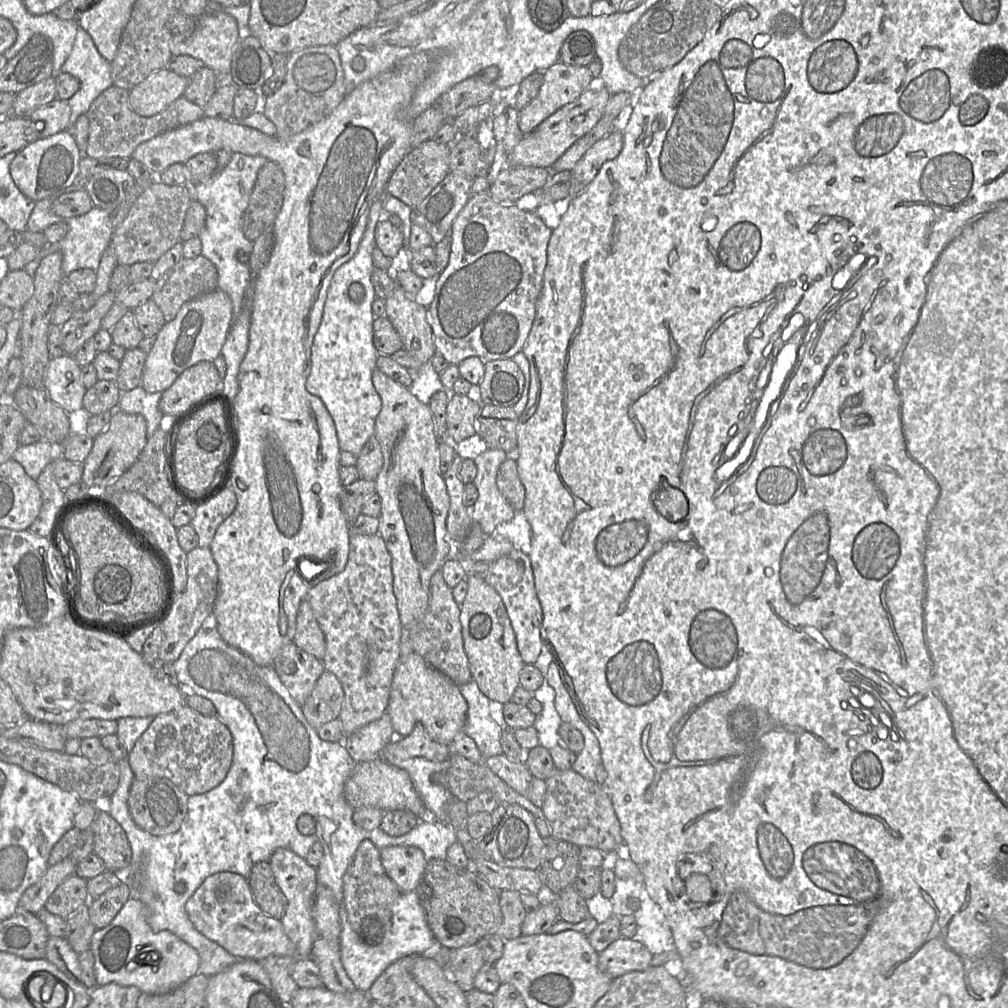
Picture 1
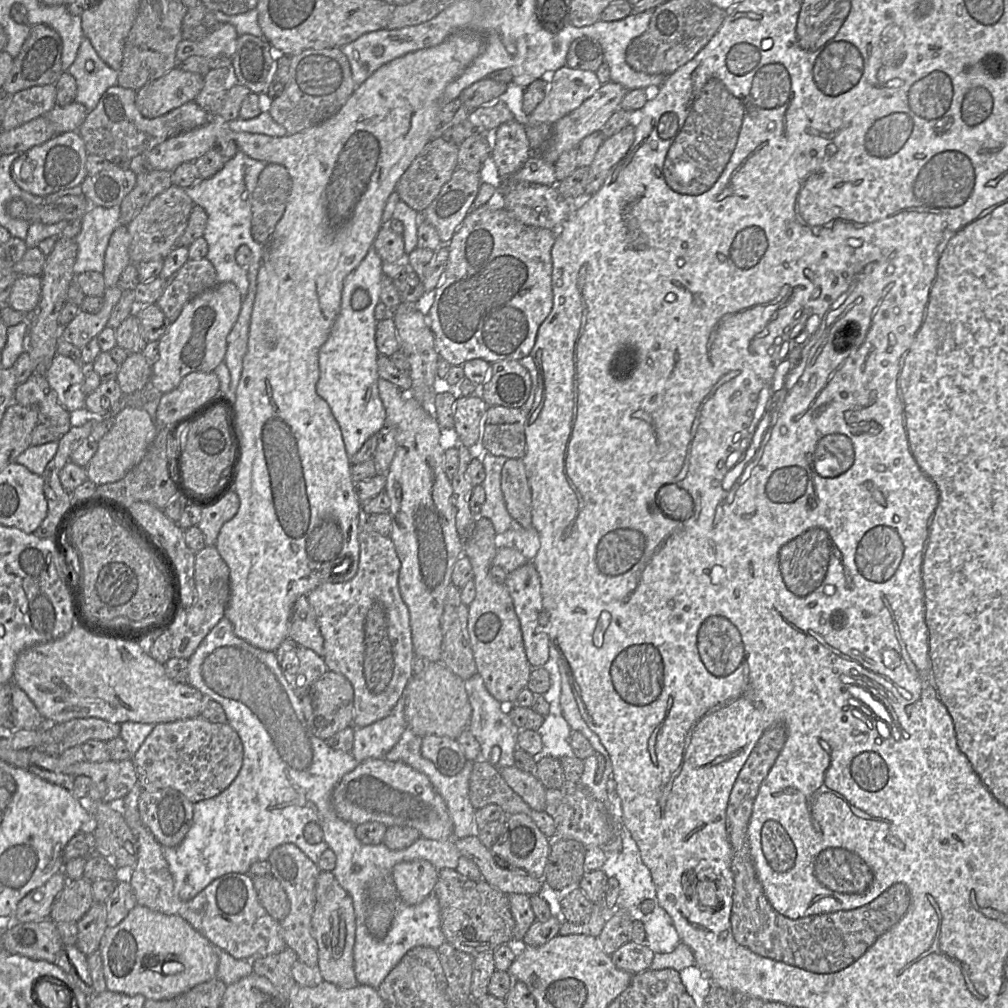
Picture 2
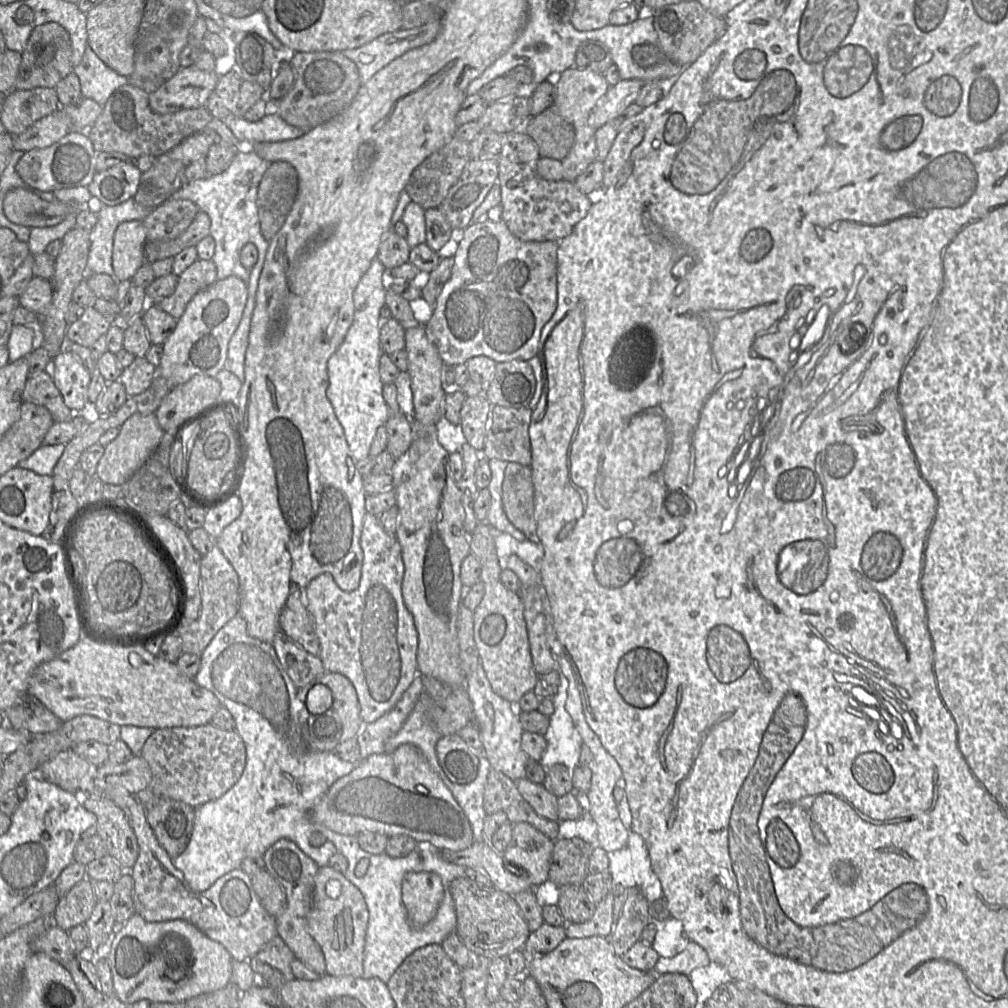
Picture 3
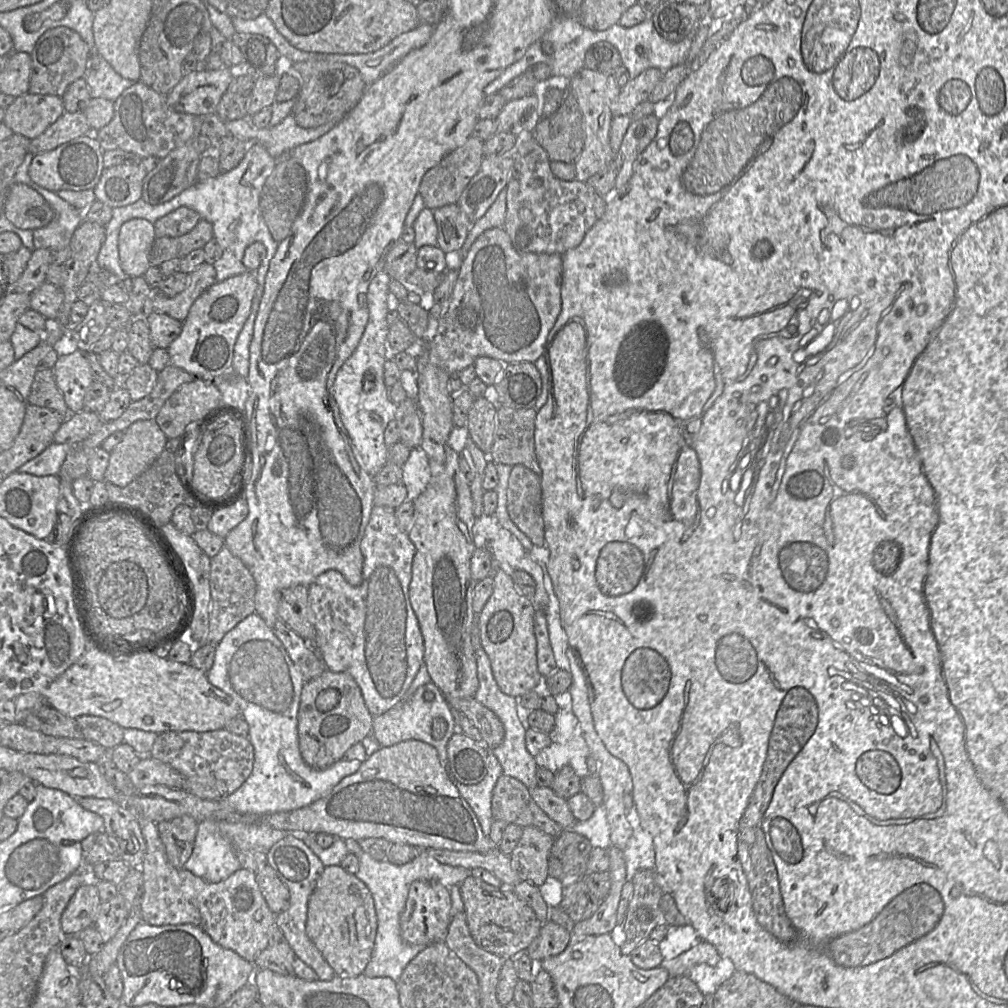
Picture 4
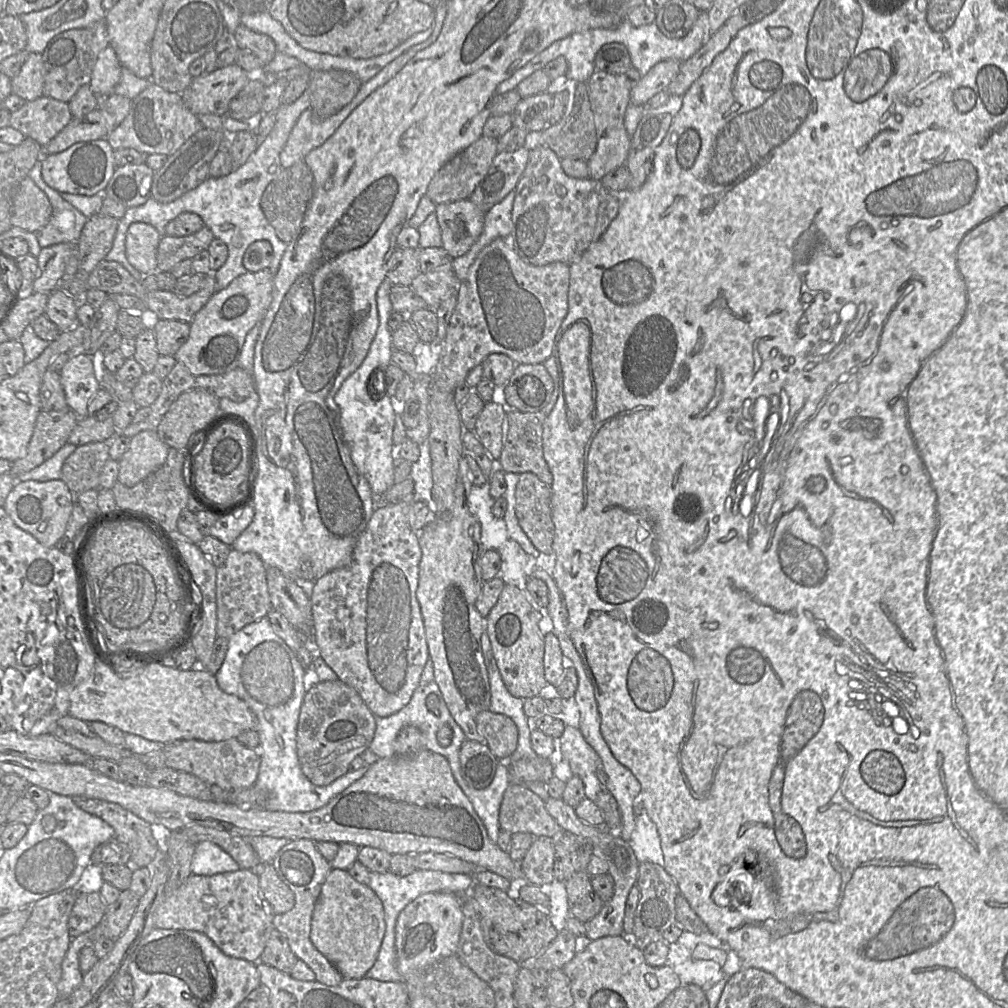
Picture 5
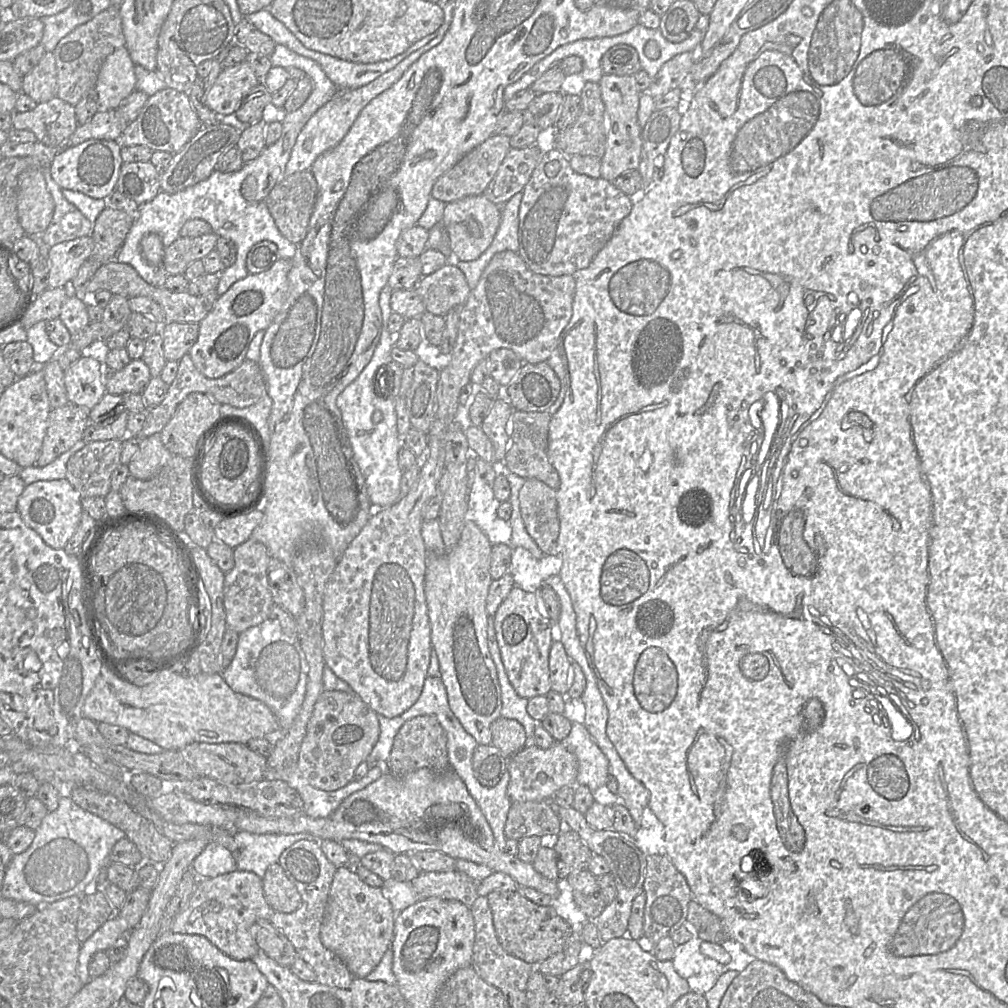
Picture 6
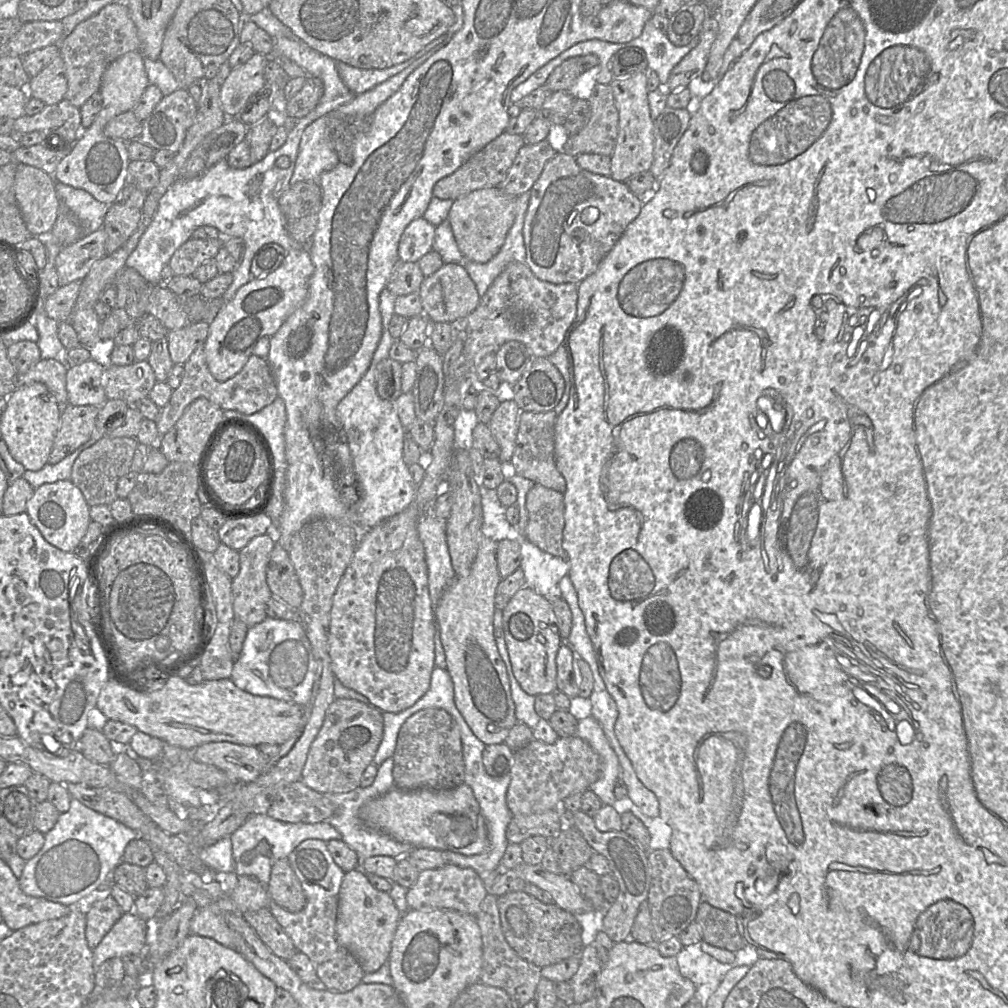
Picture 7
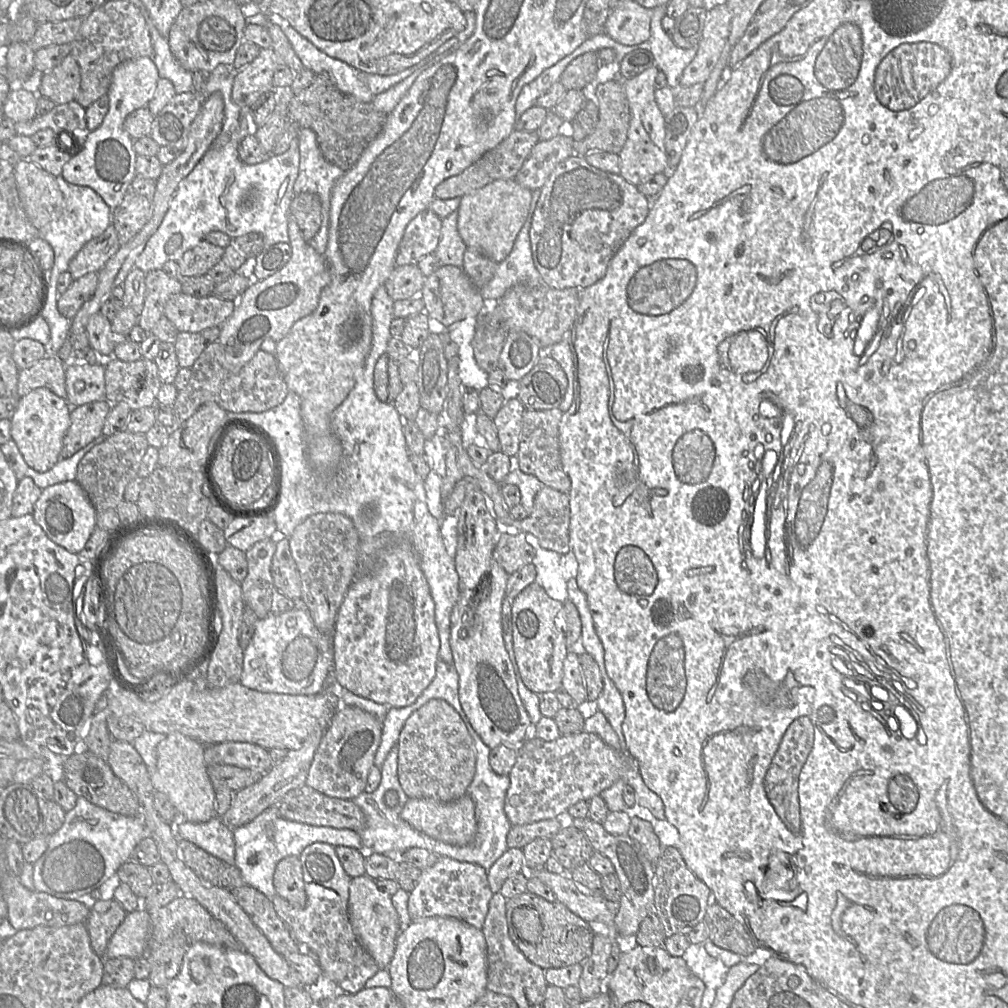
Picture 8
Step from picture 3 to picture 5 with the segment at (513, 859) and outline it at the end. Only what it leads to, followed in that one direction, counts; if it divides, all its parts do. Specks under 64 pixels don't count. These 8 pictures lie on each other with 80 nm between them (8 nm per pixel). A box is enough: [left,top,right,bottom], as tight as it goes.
[518,837,555,886]

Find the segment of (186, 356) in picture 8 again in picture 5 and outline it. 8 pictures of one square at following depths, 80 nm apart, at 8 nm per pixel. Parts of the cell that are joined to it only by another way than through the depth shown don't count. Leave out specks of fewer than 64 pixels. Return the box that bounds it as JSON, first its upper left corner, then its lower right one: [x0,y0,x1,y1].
[148,318,190,356]

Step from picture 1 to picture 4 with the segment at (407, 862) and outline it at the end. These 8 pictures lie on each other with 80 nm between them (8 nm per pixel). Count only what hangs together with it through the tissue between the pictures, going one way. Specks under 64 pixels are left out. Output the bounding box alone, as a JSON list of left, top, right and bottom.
[400,880,452,946]

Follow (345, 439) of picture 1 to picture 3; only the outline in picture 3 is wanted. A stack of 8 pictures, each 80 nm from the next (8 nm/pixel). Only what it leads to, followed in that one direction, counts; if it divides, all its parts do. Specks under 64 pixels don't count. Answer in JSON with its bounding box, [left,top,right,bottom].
[326,257,391,463]

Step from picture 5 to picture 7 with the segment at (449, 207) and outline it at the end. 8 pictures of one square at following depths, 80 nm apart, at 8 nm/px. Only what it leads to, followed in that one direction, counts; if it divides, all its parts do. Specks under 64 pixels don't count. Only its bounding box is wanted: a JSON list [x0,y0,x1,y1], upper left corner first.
[447,187,517,263]

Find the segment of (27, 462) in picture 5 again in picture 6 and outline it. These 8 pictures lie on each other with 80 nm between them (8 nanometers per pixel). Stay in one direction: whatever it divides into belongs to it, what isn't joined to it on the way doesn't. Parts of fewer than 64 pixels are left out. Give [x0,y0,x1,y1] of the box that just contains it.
[36,403,90,467]

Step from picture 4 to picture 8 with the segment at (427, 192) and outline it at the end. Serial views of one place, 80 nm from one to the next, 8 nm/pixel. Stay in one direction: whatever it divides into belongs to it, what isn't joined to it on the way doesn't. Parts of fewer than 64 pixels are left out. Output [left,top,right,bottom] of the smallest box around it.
[435,130,540,200]

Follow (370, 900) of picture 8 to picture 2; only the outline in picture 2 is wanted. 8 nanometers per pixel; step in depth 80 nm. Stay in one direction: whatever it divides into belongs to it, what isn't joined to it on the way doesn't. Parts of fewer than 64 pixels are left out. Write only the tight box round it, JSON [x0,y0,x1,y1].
[311,871,359,989]

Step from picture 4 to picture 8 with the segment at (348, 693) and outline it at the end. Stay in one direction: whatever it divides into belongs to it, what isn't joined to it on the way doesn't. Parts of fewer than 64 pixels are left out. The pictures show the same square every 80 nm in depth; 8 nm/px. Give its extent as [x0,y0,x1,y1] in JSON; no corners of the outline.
[306,705,382,799]

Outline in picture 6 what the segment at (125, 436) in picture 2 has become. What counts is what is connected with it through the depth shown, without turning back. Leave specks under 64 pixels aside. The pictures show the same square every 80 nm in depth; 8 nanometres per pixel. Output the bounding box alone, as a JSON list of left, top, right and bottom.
[128,434,172,480]

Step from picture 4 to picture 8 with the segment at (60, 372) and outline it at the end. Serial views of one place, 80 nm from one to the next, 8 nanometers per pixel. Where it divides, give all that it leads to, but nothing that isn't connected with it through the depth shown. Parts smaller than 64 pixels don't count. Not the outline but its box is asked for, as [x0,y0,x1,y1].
[66,363,106,407]

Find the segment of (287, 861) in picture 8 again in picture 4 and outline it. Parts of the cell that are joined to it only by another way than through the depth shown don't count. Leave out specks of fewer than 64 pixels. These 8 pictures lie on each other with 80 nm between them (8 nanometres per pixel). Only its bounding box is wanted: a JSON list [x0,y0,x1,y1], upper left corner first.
[256,865,290,915]

